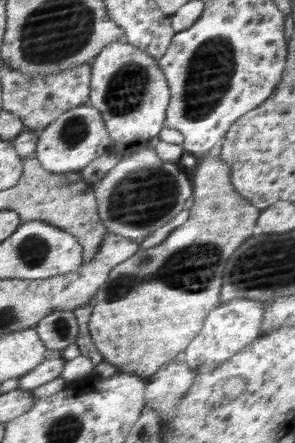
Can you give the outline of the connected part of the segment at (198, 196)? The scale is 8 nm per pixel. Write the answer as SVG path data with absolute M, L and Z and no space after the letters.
M202 157L193 176L194 200L187 221L174 229L163 243L140 250L133 259L125 259L117 266L117 271L113 271L113 283L109 283L109 287L102 286L93 295L89 335L103 355L103 361L114 365L118 372L131 372L145 378L157 373L165 363L185 351L204 327L207 315L223 303L219 299L225 263L243 241L257 235L256 224L261 214L260 208L236 193L230 173L229 165L221 161L221 157Z

